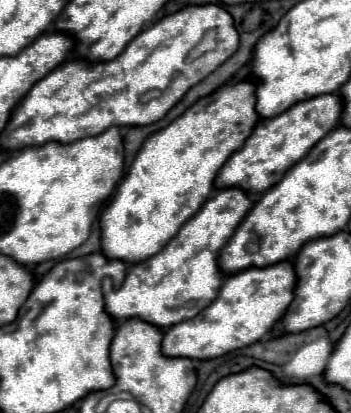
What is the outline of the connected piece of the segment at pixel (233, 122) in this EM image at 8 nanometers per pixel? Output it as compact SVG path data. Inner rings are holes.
M239 81L227 83L209 97L199 99L189 107L181 117L177 117L165 129L153 133L137 153L133 165L129 167L127 177L117 187L115 197L103 209L99 227L101 227L101 253L107 259L119 259L125 263L141 263L161 251L169 239L179 231L179 227L201 209L201 205L213 193L213 181L221 165L245 143L245 137L257 125L259 115L255 111L255 83Z

